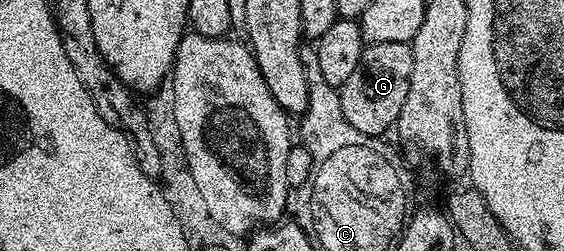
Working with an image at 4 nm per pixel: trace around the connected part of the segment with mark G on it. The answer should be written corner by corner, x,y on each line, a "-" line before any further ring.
409,43
365,45
358,60
358,68
354,68
346,84
338,88
342,100
342,116
346,116
346,120
358,128
358,132
373,136
387,135
387,130
391,131
395,127
402,112
402,104
406,104
406,92
410,92
410,72
413,68
414,56

